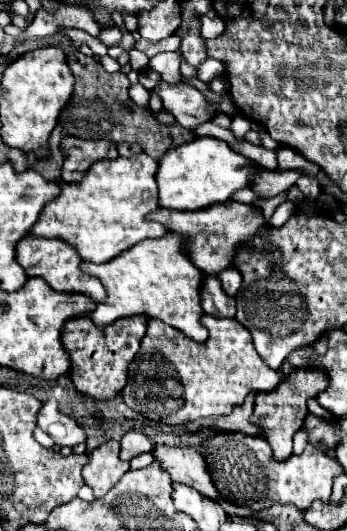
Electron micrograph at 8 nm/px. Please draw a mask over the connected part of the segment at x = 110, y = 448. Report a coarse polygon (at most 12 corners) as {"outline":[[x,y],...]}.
{"outline":[[107,440],[87,454],[83,480],[103,498],[129,470],[119,442]]}

